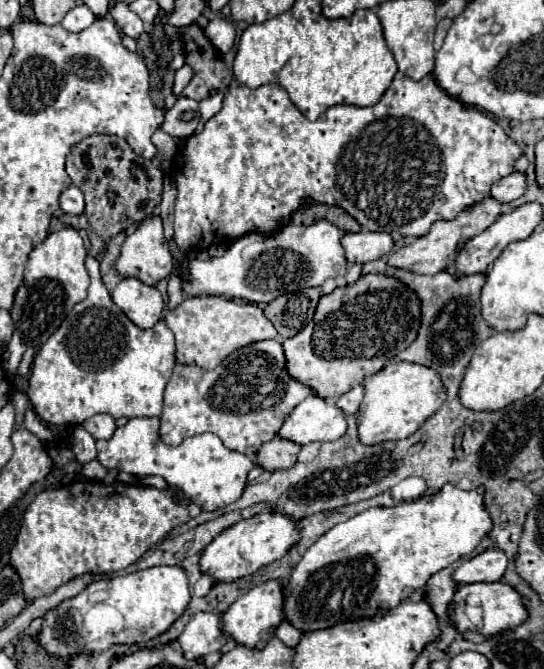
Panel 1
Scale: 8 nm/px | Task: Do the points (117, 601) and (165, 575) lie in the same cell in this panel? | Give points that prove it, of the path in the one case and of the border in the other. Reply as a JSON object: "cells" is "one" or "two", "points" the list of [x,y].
{"cells":"one","points":[[164,581]]}

